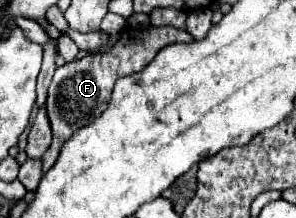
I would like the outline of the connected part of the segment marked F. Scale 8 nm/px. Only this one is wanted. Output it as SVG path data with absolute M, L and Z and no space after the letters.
M151 26L143 32L127 28L109 52L85 56L83 60L59 66L55 70L53 82L49 86L49 96L47 96L47 102L45 102L47 118L49 118L49 124L51 124L51 130L53 130L53 142L47 148L47 152L41 156L43 174L55 164L63 142L69 140L79 128L91 124L97 116L103 114L103 110L109 104L111 90L113 90L115 82L121 76L131 76L135 72L141 72L155 58L155 54L161 48L169 46L169 44L175 44L175 42L193 42L193 38L185 30L177 30L177 28L171 28L171 26L161 26L161 28Z

